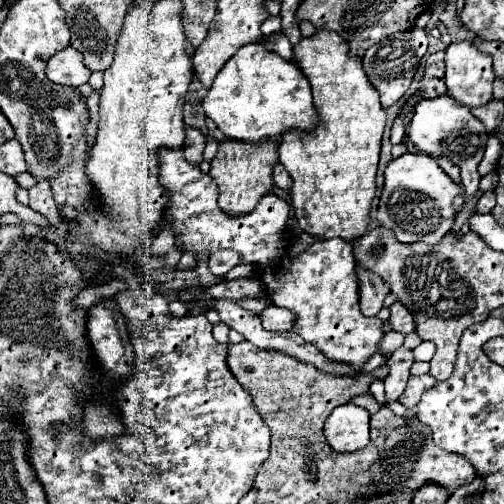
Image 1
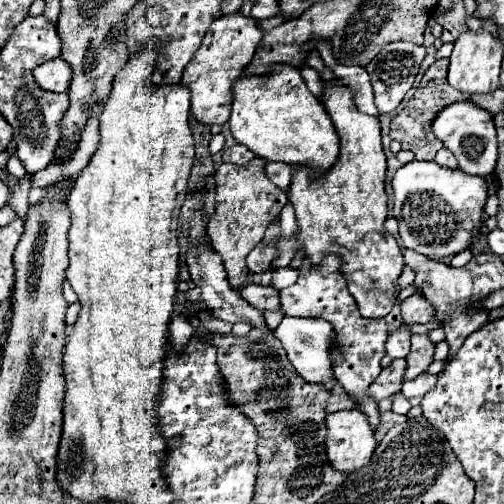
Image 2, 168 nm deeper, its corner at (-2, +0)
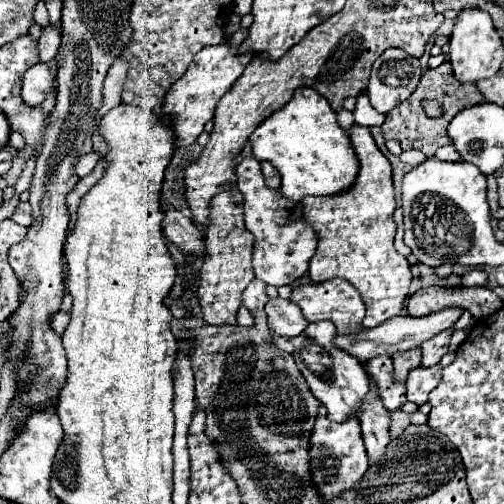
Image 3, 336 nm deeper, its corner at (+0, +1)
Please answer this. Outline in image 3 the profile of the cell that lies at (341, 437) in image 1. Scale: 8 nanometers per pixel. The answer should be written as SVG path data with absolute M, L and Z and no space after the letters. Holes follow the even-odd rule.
M324 413L316 417L310 437L310 471L314 487L318 487L324 501L336 499L342 491L350 491L362 481L362 475L368 471L368 455L356 417L350 417L346 423L332 423Z

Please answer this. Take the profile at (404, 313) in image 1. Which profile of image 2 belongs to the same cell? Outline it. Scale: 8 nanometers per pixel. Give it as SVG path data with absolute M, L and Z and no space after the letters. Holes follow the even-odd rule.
M418 292L412 294L410 298L406 298L400 304L402 310L402 320L406 324L426 324L432 320L434 312L432 312L432 304L428 304Z

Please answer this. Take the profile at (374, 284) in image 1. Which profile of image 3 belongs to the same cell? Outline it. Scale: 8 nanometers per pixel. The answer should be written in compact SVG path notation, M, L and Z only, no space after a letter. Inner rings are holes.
M354 125L350 129L350 137L360 161L358 181L350 191L332 197L306 197L302 201L304 219L318 233L318 249L310 259L308 275L312 283L342 277L354 285L366 303L362 325L376 327L394 315L408 315L404 301L408 297L412 273L406 257L402 257L392 245L396 233L396 223L392 219L396 197L390 161L376 147L368 127Z

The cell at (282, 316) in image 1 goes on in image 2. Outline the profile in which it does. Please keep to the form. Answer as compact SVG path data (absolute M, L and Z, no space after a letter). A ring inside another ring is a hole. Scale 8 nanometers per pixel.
M284 316L278 328L274 330L274 336L282 342L284 350L288 352L288 358L296 372L304 376L308 382L324 382L328 388L334 384L334 374L330 368L330 338L332 338L332 326L326 320L320 318L298 318L298 316Z

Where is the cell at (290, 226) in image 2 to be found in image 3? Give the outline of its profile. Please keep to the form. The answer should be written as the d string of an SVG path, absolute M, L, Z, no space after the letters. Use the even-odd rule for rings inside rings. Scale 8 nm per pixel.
M310 87L298 89L286 107L272 113L262 125L258 125L250 143L256 159L270 161L280 171L280 191L292 201L302 201L308 195L328 197L348 191L360 171L350 135L338 125L330 103Z

